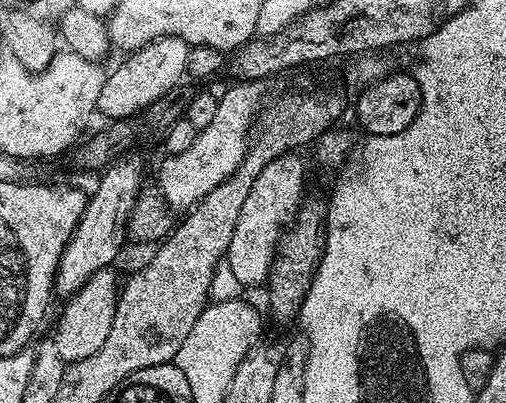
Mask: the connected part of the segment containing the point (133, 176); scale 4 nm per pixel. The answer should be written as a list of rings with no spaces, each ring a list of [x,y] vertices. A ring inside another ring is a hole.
[[[127,157],[116,161],[98,176],[95,192],[90,192],[87,208],[65,245],[59,268],[55,271],[55,291],[70,297],[87,284],[94,275],[112,266],[125,240],[125,228],[140,191],[144,190],[143,167],[137,160]],[[127,159],[127,160],[126,160]],[[124,161],[124,163],[122,163]]]

